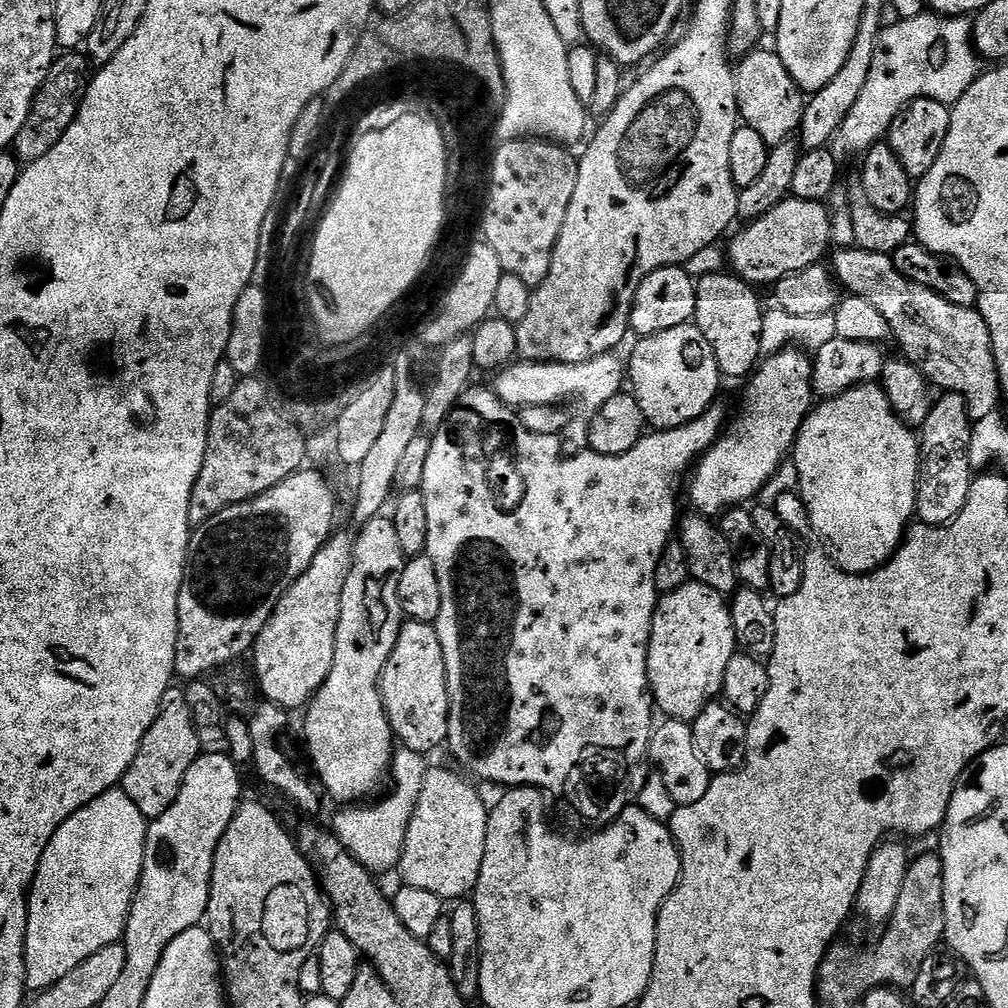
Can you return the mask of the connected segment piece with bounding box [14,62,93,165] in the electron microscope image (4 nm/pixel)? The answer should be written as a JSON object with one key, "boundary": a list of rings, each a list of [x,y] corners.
{"boundary":[[[53,63],[48,77],[42,82],[39,94],[36,95],[36,101],[32,103],[32,109],[22,130],[16,135],[14,152],[25,165],[33,164],[38,158],[46,158],[46,154],[50,154],[50,150],[58,146],[62,134],[70,130],[76,115],[80,113],[82,102],[92,84],[93,73],[88,72],[87,63],[84,63],[85,65],[60,63]]]}

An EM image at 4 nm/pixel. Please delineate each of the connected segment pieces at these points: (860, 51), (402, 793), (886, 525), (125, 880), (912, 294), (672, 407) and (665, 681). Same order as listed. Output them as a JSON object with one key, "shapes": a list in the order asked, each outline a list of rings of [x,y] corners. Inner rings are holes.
{"shapes":[[[[872,2],[865,3],[864,13],[860,19],[860,29],[854,38],[854,46],[838,74],[822,90],[811,93],[804,106],[804,117],[800,123],[798,140],[805,149],[828,148],[831,140],[837,139],[840,127],[854,110],[854,102],[858,102],[858,94],[864,92],[866,78],[870,78],[870,62],[874,62],[874,50],[880,41],[882,23],[880,24],[880,8]]],[[[404,754],[408,756],[399,757],[398,768],[400,764],[400,781],[396,784],[396,789],[393,790],[392,796],[385,798],[381,804],[369,803],[367,806],[348,806],[336,816],[336,827],[334,833],[343,841],[345,849],[354,855],[361,864],[371,870],[377,868],[392,868],[395,869],[400,863],[401,856],[404,852],[404,844],[407,841],[407,830],[411,824],[411,819],[414,818],[415,808],[419,804],[420,792],[423,790],[424,777],[426,773],[426,765],[419,760],[419,755]]],[[[876,382],[859,384],[837,396],[821,399],[808,413],[796,436],[794,463],[800,479],[798,495],[808,508],[808,520],[836,551],[835,563],[845,572],[857,574],[883,568],[900,547],[917,515],[916,494],[922,479],[921,441],[900,419],[883,387]]],[[[117,786],[82,806],[50,838],[28,894],[24,957],[26,985],[33,993],[54,986],[86,958],[123,937],[142,878],[149,823]]],[[[849,246],[832,260],[831,267],[841,285],[858,298],[878,306],[892,327],[894,340],[900,343],[903,355],[917,364],[929,384],[945,393],[957,392],[968,404],[973,421],[1001,407],[1000,374],[994,356],[988,323],[975,307],[954,306],[934,290],[906,278],[894,266],[891,255]]],[[[689,322],[635,342],[636,349],[632,352],[632,361],[627,361],[626,372],[644,419],[653,429],[677,428],[712,407],[722,373],[716,352],[699,326]]],[[[689,582],[673,592],[665,592],[659,597],[652,623],[652,637],[648,647],[648,683],[655,707],[673,720],[695,720],[708,704],[721,695],[726,665],[738,650],[736,631],[732,621],[732,610],[725,593],[705,584]]]]}

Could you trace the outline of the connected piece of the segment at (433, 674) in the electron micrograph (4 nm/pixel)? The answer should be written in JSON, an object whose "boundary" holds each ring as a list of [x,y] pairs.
{"boundary":[[[417,620],[405,623],[400,631],[384,675],[380,691],[393,733],[405,744],[405,749],[436,748],[448,740],[448,727],[452,724],[452,696],[448,693],[448,660],[435,623],[423,624]]]}

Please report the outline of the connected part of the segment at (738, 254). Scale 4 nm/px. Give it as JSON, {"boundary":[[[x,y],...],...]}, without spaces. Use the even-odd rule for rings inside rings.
{"boundary":[[[787,198],[757,220],[751,221],[732,240],[728,256],[732,259],[731,271],[742,280],[753,286],[760,284],[775,285],[783,276],[806,270],[812,264],[819,264],[825,258],[824,251],[832,240],[832,216],[824,209],[825,205],[818,200],[798,200]]]}

